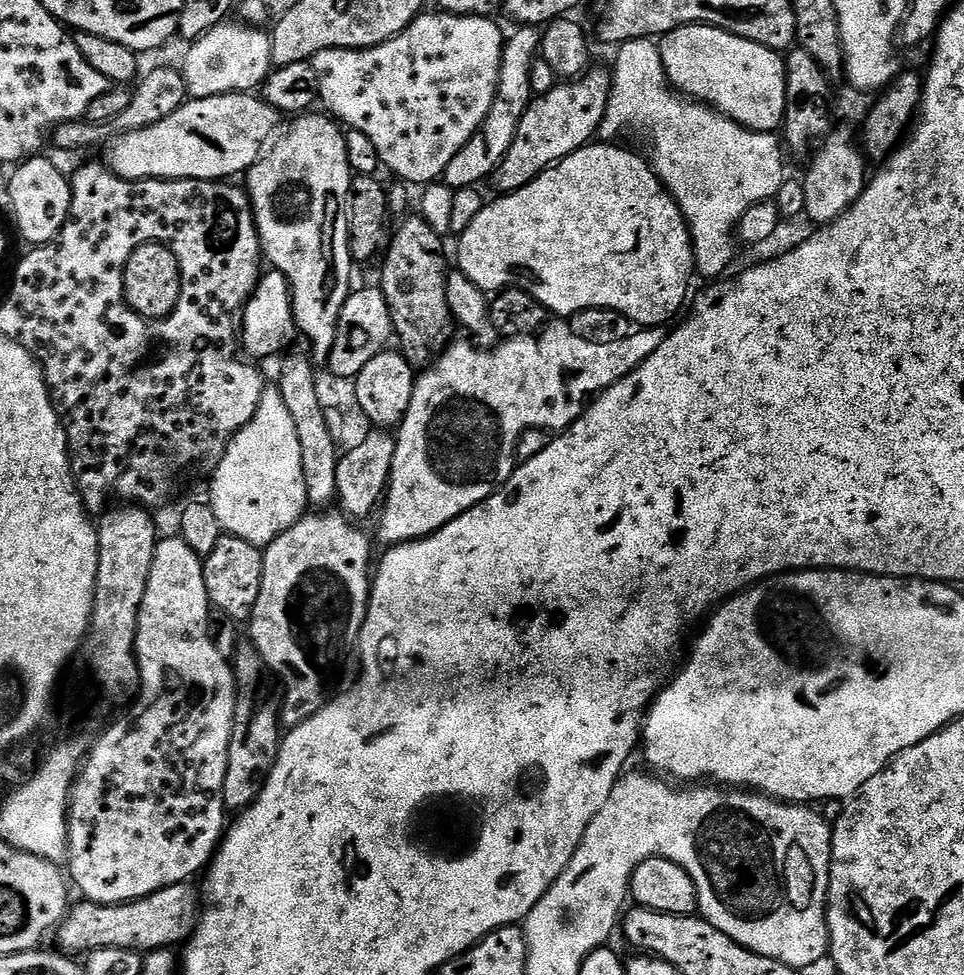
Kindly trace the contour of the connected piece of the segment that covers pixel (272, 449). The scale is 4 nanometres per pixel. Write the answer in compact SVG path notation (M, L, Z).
M265 387L254 418L250 418L248 425L241 428L229 442L228 449L224 451L220 465L211 473L210 480L210 503L214 514L218 514L221 529L227 535L237 536L251 544L266 546L305 515L309 502L306 482L302 478L302 446L298 446L298 430L294 430L294 418L290 418L290 410L286 410L286 402L282 402L279 387Z

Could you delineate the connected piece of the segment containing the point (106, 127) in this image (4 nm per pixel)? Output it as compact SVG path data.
M176 67L152 68L148 73L146 72L135 81L134 87L131 89L130 106L126 106L126 110L122 110L122 114L118 114L118 118L110 118L108 124L93 124L87 118L67 120L51 129L51 143L53 140L64 152L80 152L83 148L90 148L94 144L107 143L113 134L140 130L146 126L152 126L154 122L162 122L162 118L170 118L170 114L174 114L174 110L178 110L189 99L183 71Z

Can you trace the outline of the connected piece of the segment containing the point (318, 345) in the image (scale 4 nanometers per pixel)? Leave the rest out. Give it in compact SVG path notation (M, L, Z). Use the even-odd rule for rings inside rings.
M316 110L297 115L288 133L280 141L277 139L246 173L246 191L252 202L263 255L267 263L268 260L272 263L269 265L275 271L288 279L288 285L292 287L292 318L295 327L299 335L301 332L312 343L311 359L320 366L327 365L328 356L332 353L338 318L353 287L354 269L346 218L346 198L350 194L354 173L346 154L345 133L341 125L331 115L323 115L319 116Z

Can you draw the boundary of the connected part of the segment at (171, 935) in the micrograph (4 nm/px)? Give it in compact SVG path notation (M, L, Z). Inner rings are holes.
M188 882L166 886L154 894L144 896L140 900L131 900L125 904L96 904L93 900L81 899L80 904L73 903L69 907L67 916L54 933L54 940L57 940L61 944L59 947L68 954L76 954L72 952L87 954L93 948L131 948L134 952L147 954L155 952L157 948L176 946L172 945L176 943L179 945L190 932L188 919L192 916L192 886Z

